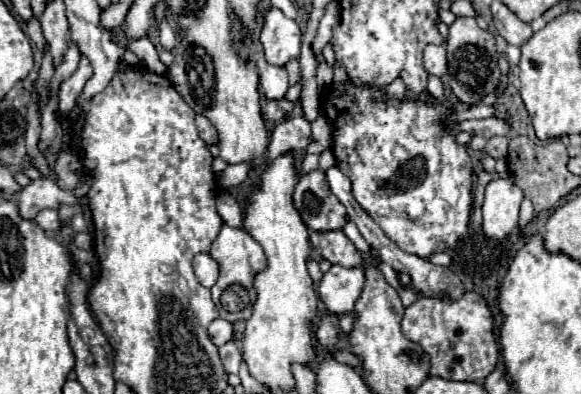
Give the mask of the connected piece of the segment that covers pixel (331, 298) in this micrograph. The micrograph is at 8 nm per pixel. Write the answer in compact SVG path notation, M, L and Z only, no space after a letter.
M332 265L332 269L324 273L320 281L318 295L328 307L328 311L336 315L350 313L362 295L364 281L366 281L364 269L360 267L348 269L342 265Z

